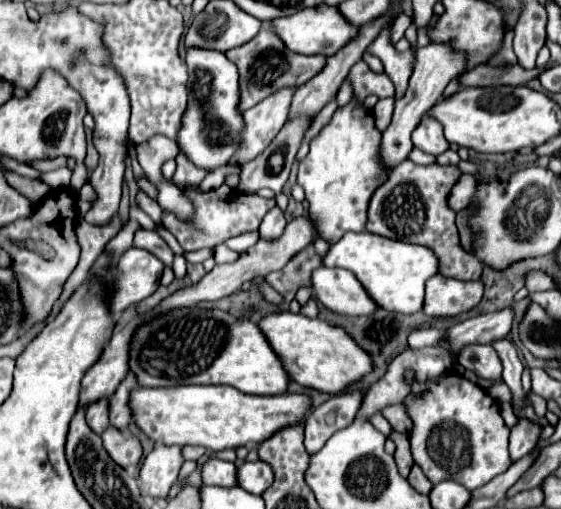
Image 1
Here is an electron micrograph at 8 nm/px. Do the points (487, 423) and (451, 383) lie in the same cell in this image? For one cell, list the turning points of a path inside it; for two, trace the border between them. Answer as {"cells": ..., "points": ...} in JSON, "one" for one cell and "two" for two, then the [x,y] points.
{"cells":"one","points":[[468,406]]}

